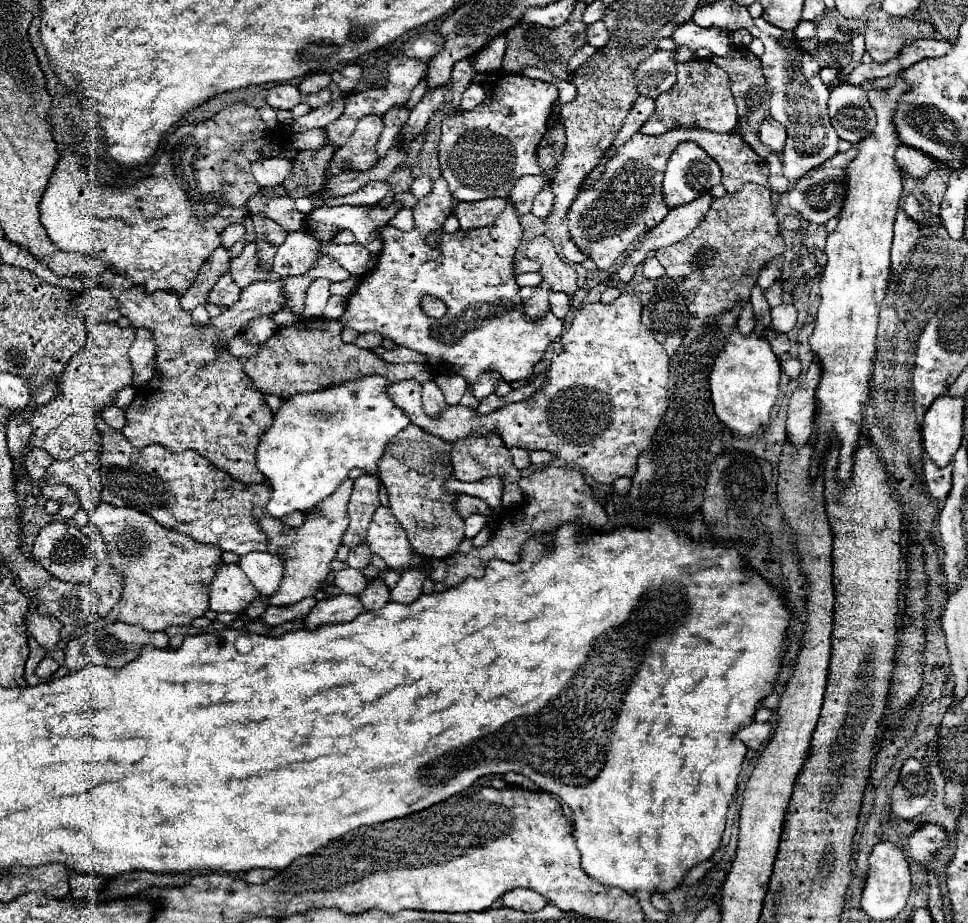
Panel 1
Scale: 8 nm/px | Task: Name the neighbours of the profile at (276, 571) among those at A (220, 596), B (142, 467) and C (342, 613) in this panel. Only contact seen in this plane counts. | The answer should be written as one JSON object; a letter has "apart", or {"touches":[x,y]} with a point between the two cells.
{"A":{"touches":[248,578]},"B":{"touches":[254,551]},"C":"apart"}

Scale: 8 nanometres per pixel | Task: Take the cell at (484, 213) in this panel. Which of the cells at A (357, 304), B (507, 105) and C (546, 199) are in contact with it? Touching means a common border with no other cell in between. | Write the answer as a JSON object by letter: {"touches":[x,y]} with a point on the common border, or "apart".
{"A":{"touches":[487,225]},"B":{"touches":[484,198]},"C":"apart"}

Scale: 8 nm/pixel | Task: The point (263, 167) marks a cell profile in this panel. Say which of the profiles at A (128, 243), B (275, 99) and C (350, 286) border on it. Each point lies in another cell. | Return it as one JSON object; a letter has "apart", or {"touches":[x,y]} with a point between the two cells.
{"A":{"touches":[252,172]},"B":"apart","C":"apart"}

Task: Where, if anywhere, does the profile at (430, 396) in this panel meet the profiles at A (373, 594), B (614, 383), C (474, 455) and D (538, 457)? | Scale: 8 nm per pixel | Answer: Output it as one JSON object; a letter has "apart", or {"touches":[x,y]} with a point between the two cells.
{"A":"apart","B":{"touches":[424,409]},"C":"apart","D":"apart"}

